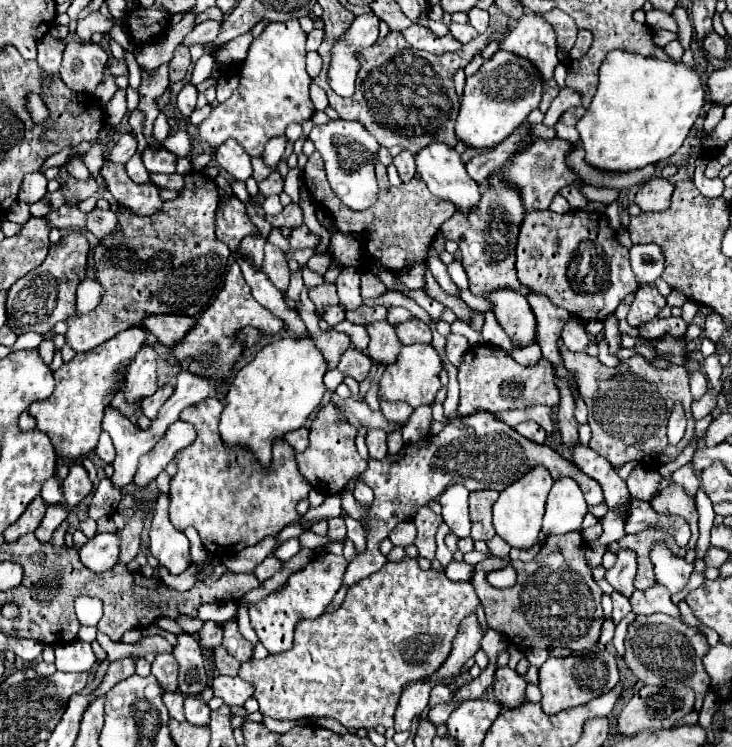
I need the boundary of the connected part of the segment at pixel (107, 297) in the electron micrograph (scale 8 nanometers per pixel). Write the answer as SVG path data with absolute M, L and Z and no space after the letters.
M188 172L186 186L176 200L164 202L160 212L152 216L136 216L128 214L122 208L116 212L120 226L114 234L102 240L94 248L94 266L96 280L104 286L104 296L98 308L86 316L78 316L78 320L68 320L66 342L76 352L88 352L118 332L124 332L132 326L142 326L146 316L154 314L184 314L184 316L200 316L218 296L220 284L224 280L228 268L230 248L222 244L214 234L214 212L218 208L218 188L214 188L214 180L204 172Z

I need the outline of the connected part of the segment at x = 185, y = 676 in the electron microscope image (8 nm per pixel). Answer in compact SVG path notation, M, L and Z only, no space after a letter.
M182 632L176 636L178 644L172 650L172 656L178 660L178 692L184 696L200 694L208 686L208 676L204 668L204 648L200 642Z

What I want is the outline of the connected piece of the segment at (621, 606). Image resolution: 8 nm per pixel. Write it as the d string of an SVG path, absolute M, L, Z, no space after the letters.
M618 592L612 594L612 602L614 602L612 620L614 620L614 624L620 624L620 620L632 610L632 608L630 608L630 602L628 602L626 596L622 596L622 594L618 594Z

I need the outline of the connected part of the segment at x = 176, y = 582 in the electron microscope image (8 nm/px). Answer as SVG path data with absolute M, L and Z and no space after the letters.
M190 566L186 572L182 572L182 574L178 574L178 576L172 576L170 572L166 572L166 568L158 568L158 578L160 578L166 586L170 586L172 590L188 592L188 590L194 586L194 582L196 582L196 570L198 570L198 568Z

